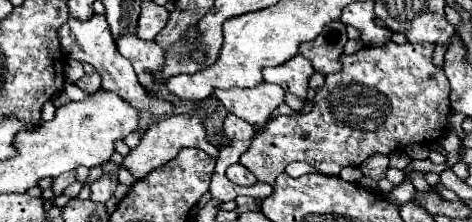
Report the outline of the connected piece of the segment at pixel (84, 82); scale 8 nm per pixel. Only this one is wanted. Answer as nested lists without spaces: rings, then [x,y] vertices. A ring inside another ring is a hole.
[[[98,72],[94,74],[84,74],[78,82],[76,82],[82,90],[86,90],[88,94],[94,94],[98,88],[100,88],[100,78],[98,78]]]

